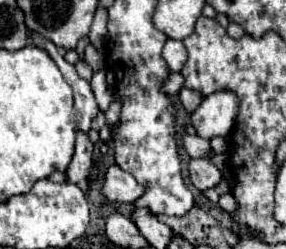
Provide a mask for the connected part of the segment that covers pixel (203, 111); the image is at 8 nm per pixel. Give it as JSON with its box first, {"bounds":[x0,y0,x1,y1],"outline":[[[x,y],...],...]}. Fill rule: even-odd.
{"bounds":[191,91,237,137],"outline":[[[219,91],[201,101],[201,105],[191,113],[191,123],[199,137],[227,137],[237,113],[237,97],[231,91]]]}

